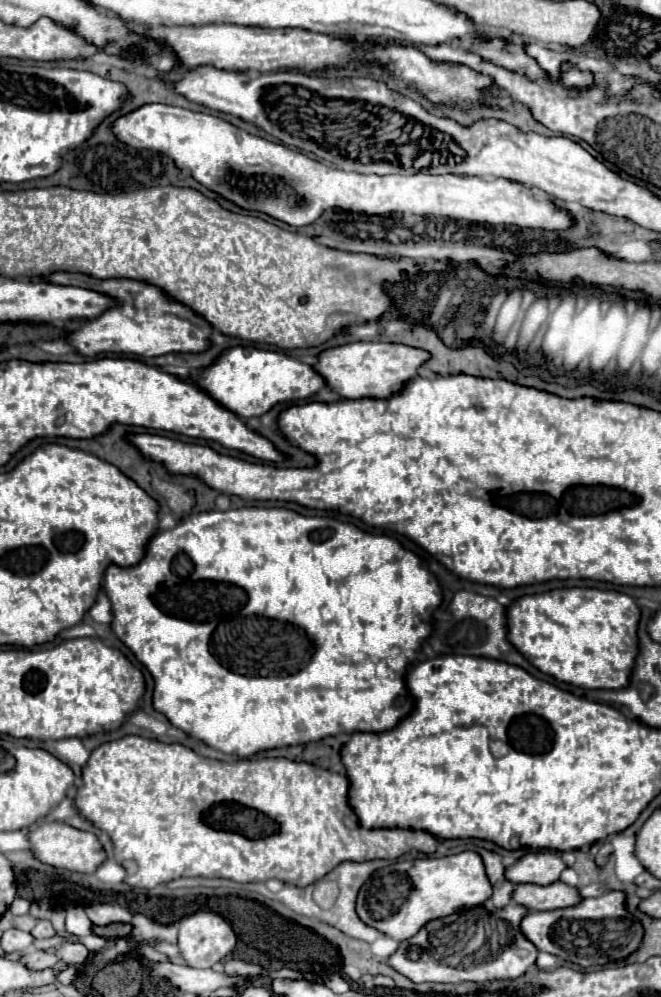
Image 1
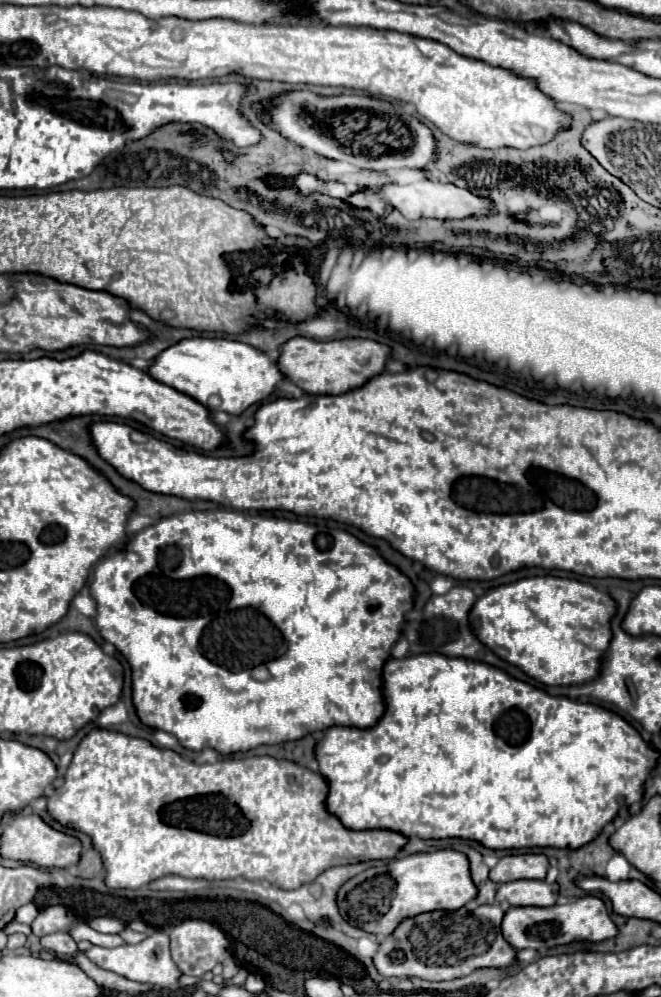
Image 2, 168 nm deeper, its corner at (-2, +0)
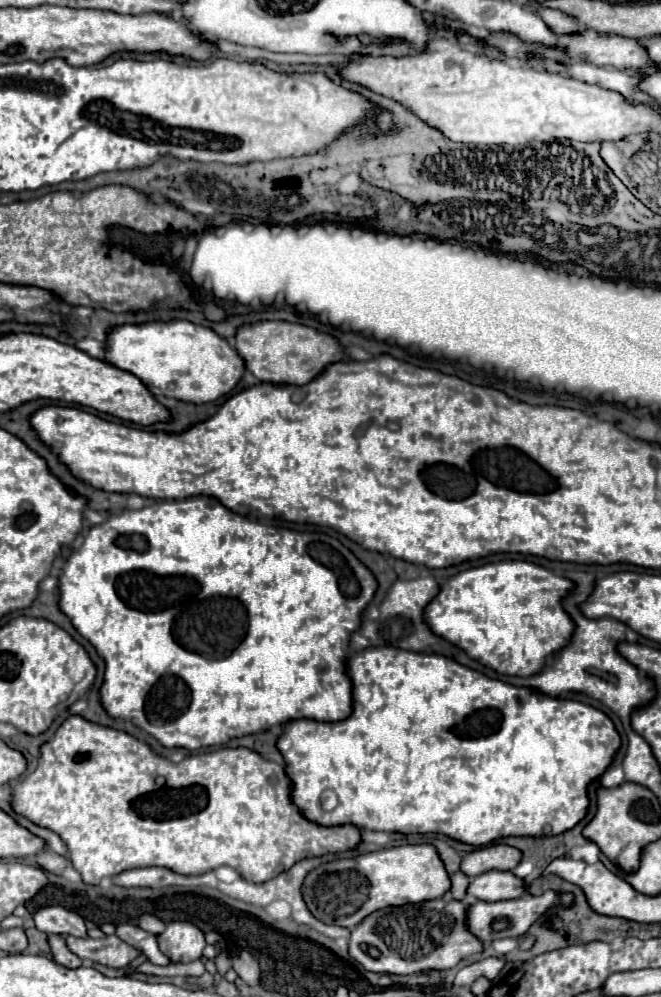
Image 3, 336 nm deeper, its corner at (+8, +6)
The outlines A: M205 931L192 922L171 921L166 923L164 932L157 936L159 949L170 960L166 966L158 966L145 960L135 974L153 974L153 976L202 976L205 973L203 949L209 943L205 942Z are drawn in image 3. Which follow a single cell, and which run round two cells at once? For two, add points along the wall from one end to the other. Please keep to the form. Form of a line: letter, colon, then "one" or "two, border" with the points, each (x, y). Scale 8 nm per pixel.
A: two, border (201, 958), (198, 957), (190, 962), (170, 961)

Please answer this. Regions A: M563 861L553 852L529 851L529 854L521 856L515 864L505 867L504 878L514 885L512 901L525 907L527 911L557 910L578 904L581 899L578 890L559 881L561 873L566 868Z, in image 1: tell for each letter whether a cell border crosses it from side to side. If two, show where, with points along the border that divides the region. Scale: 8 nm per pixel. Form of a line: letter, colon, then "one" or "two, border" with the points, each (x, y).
A: two, border (558, 881), (545, 885), (530, 882), (514, 885)

